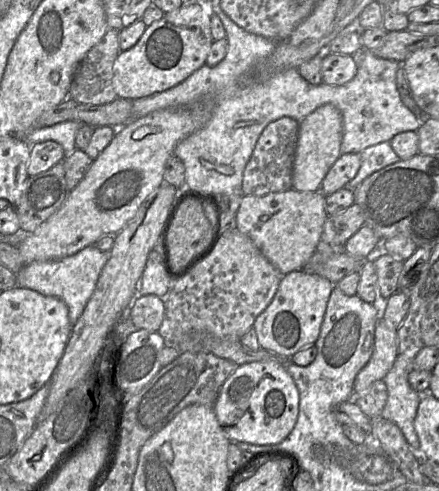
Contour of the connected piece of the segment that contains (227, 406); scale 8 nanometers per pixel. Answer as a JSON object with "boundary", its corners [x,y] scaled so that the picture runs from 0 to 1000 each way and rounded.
{"boundary":[[[576,735],[538,747],[501,790],[485,829],[524,898],[622,906],[647,896],[674,864],[681,798],[642,739]]]}

